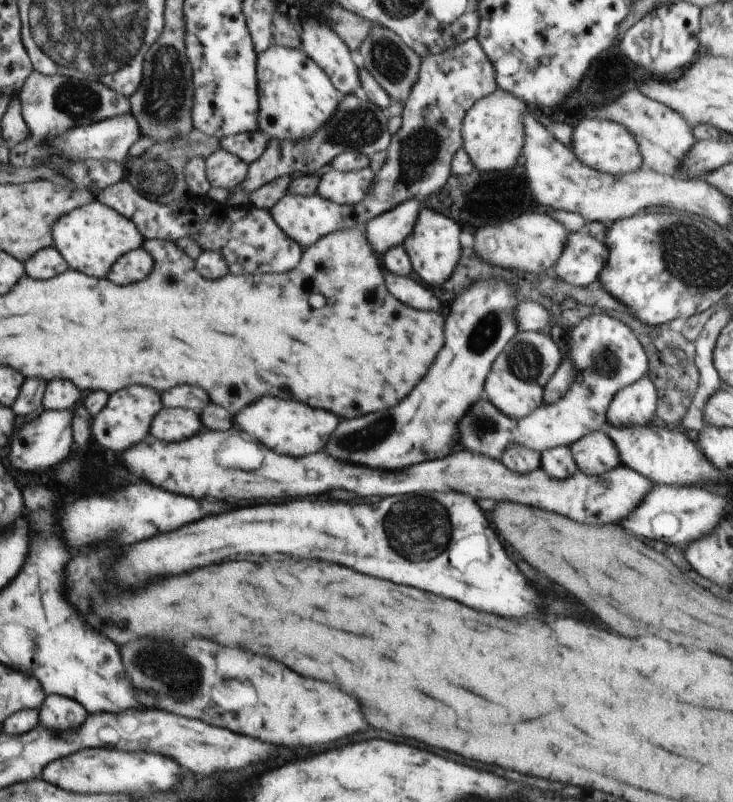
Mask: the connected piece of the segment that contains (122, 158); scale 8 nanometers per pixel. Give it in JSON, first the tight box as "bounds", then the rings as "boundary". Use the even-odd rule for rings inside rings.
{"bounds":[48,112,141,163],"boundary":[[[130,112],[120,117],[112,117],[86,126],[74,127],[54,139],[49,139],[48,144],[51,149],[58,149],[60,154],[125,163],[129,157],[129,150],[140,140],[141,135],[141,127]]]}

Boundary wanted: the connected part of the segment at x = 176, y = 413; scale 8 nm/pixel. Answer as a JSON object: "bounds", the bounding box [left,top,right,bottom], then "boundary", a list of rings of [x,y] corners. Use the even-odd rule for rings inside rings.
{"bounds":[150,408,204,442],"boundary":[[[166,408],[158,418],[154,418],[154,430],[150,430],[150,434],[160,440],[178,442],[198,434],[200,430],[204,430],[204,423],[194,410]]]}

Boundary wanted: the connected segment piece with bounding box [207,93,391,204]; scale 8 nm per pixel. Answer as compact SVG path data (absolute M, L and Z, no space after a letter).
M350 93L343 97L336 109L336 112L333 114L333 117L326 121L315 134L309 137L302 137L301 141L293 140L280 140L279 138L272 138L267 146L266 150L262 153L262 156L248 164L248 174L246 175L246 180L235 186L234 189L221 189L220 187L213 187L209 190L207 195L214 201L218 203L226 204L228 196L233 190L242 189L246 193L250 194L259 188L262 188L265 184L282 177L284 175L297 175L297 174L315 174L321 173L325 169L328 169L331 162L339 155L345 152L354 151L358 154L365 154L366 156L372 157L376 152L381 150L387 150L391 141L391 134L388 131L388 119L389 114L388 110L381 109L379 106L376 106L370 99L360 98L356 93Z

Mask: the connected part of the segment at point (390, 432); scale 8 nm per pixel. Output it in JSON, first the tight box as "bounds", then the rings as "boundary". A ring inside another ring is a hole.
{"bounds":[324,280,519,470],"boundary":[[[504,280],[476,282],[468,292],[458,296],[446,316],[444,348],[424,380],[388,412],[342,420],[324,452],[342,462],[376,470],[404,470],[412,464],[452,454],[458,420],[472,402],[484,396],[485,380],[496,357],[519,331],[513,315],[518,301],[516,290]]]}

